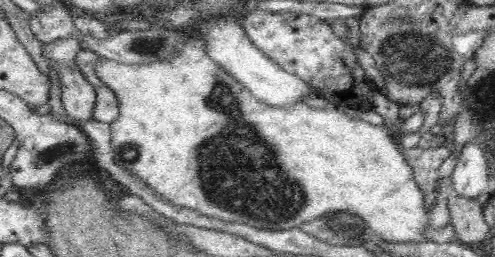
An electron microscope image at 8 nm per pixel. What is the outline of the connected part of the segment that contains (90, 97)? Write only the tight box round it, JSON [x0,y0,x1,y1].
[51,63,96,122]

